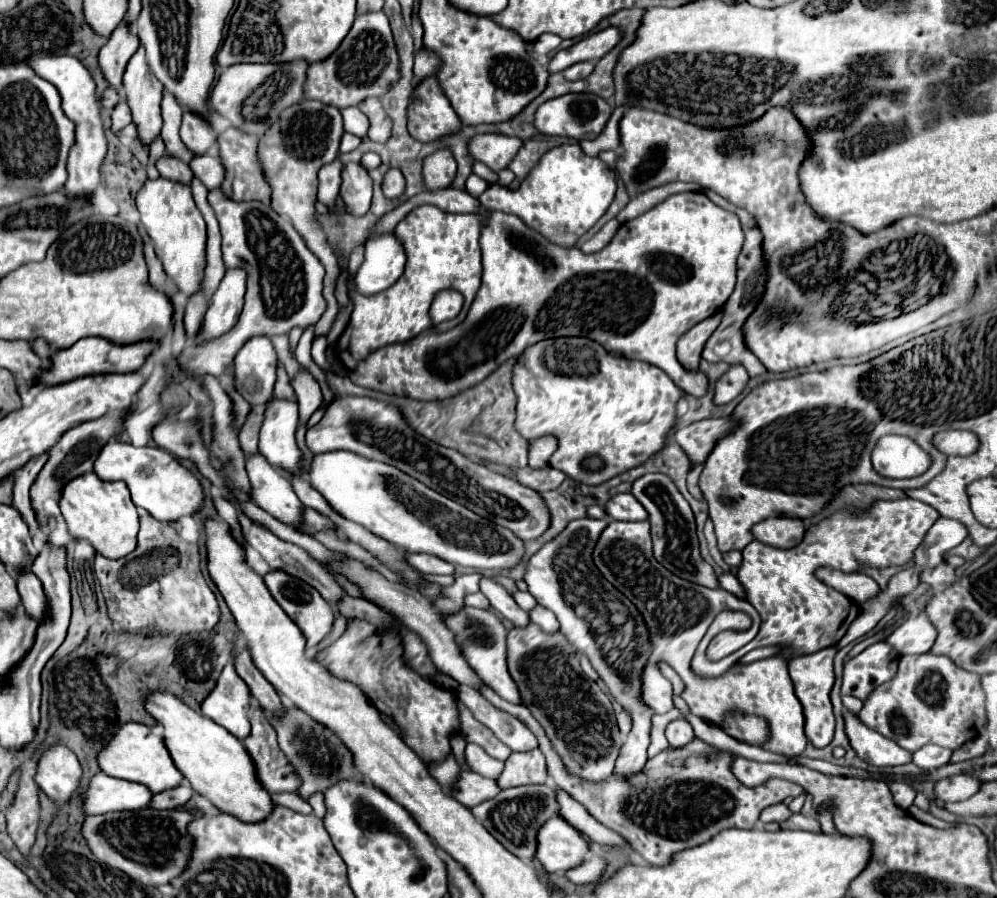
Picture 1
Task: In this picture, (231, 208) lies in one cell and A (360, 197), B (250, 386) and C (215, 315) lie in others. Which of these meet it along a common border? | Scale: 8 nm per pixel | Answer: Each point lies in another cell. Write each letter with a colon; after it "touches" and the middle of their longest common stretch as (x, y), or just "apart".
A: apart
B: touches (245, 343)
C: touches (242, 306)

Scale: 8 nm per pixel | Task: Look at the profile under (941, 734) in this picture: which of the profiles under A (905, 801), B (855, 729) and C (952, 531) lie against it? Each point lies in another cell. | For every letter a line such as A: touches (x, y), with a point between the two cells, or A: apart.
A: apart
B: touches (875, 731)
C: apart

